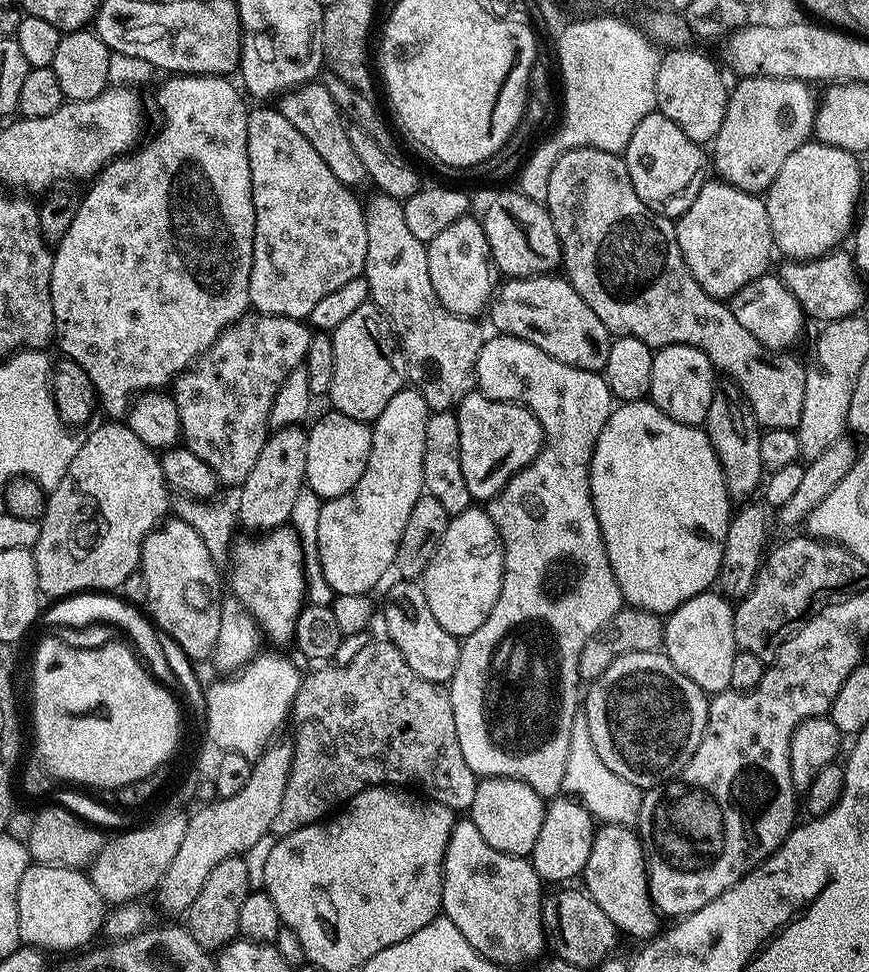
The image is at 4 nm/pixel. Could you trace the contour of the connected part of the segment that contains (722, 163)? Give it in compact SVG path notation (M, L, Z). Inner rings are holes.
M746 76L739 83L737 88L731 89L726 118L714 141L714 172L724 183L741 188L744 192L764 194L774 182L778 170L782 170L782 162L786 162L786 158L790 158L790 154L794 154L794 150L801 148L813 135L818 108L815 103L812 105L812 96L804 89L807 87L795 78Z

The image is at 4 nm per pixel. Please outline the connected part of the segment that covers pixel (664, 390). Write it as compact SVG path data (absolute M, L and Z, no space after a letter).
M671 344L659 349L652 357L650 390L651 403L659 408L674 422L679 424L703 425L708 418L710 402L718 391L717 373L708 355L701 348L685 344Z

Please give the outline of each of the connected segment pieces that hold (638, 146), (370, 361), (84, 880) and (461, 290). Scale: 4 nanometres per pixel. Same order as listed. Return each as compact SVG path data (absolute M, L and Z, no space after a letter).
M654 110L650 114L646 114L646 118L642 118L642 122L638 122L628 147L622 153L622 159L628 168L630 182L634 182L634 190L638 190L638 198L642 198L642 202L646 202L648 209L658 213L659 216L679 218L684 215L686 210L690 210L690 206L694 202L694 198L698 198L705 180L709 179L710 160L709 157L708 160L704 157L704 151L705 149L701 145L686 138L686 134L682 134L682 130L674 122L670 122L670 118L666 118L659 110Z
M369 302L339 321L330 335L334 346L334 378L326 393L327 399L332 399L336 407L333 409L339 415L374 422L390 404L390 398L404 389L409 379L408 361L396 333L380 309Z
M33 863L18 886L18 926L25 945L41 950L64 950L88 944L103 929L106 901L83 871Z
M469 214L461 217L438 238L427 241L428 265L430 266L430 282L434 282L434 294L450 310L459 316L476 318L489 307L497 287L498 280L492 277L494 273L494 263L492 251L488 245L488 239L484 233L483 223L474 218L475 215Z

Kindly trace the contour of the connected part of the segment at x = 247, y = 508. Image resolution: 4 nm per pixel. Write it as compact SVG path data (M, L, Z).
M285 426L275 429L258 454L254 470L250 470L243 484L239 485L238 505L242 520L256 530L276 530L285 525L292 514L292 507L306 481L306 442L308 433L300 426Z

